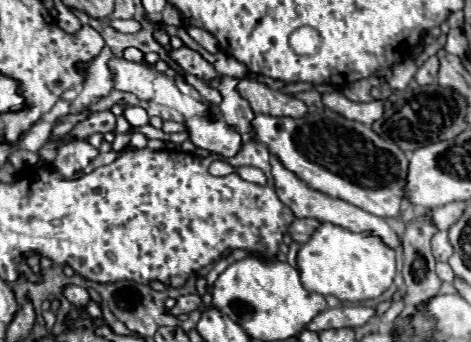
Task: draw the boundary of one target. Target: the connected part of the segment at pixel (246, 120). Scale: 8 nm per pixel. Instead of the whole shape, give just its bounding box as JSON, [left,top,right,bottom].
[218,77,256,143]

